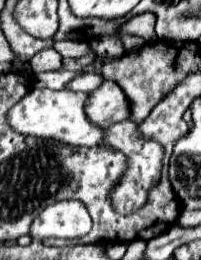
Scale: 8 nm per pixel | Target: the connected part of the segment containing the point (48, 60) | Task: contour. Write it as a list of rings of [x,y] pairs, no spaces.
[[[45,48],[39,54],[35,54],[29,64],[31,64],[35,74],[47,72],[47,70],[59,70],[61,68],[61,56],[53,48]]]

